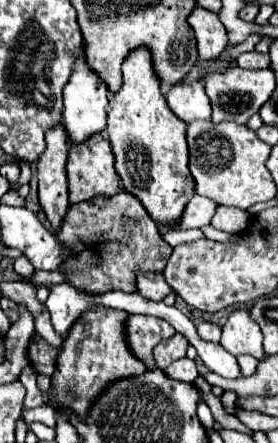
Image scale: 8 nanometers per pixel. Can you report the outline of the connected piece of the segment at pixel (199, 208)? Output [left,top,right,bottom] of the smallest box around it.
[174,196,216,230]

